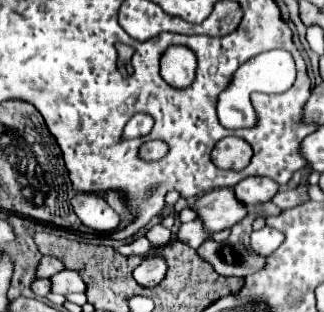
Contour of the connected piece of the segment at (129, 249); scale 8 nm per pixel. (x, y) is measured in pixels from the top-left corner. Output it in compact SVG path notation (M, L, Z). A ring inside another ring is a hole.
M137 237L129 243L123 243L117 250L123 255L147 255L153 249L153 245L145 237Z

